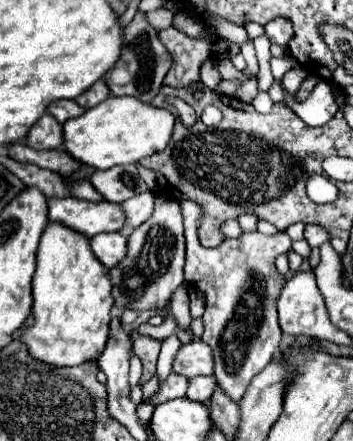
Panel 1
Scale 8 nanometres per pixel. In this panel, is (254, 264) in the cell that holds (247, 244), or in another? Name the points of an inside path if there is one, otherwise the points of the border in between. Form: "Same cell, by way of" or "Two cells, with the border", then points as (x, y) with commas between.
Same cell, by way of (251, 254)

